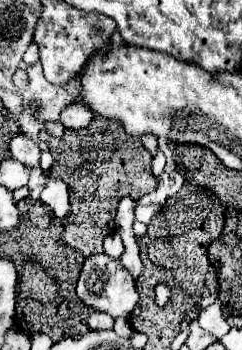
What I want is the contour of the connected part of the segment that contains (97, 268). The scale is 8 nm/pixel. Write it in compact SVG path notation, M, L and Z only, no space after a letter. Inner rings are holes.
M104 253L102 255L90 255L84 261L84 267L82 267L82 273L80 273L80 279L76 285L76 295L80 297L84 307L108 313L114 319L116 317L130 317L130 313L134 311L134 307L140 299L132 275L122 267L122 263L118 259L112 259Z

